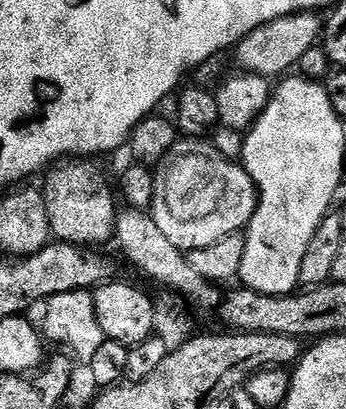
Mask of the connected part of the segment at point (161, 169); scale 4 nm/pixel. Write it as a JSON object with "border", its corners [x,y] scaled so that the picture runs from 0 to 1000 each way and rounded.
{"border":[[[517,342],[509,345],[500,362],[488,362],[488,372],[460,394],[460,403],[445,408],[448,457],[442,460],[442,499],[431,516],[436,535],[454,548],[454,557],[465,557],[465,570],[506,599],[509,606],[532,616],[549,616],[569,606],[604,606],[610,597],[627,597],[639,587],[650,587],[650,577],[665,572],[688,572],[725,545],[725,531],[737,526],[737,511],[749,504],[749,474],[737,465],[714,418],[702,413],[691,396],[668,396],[659,386],[645,386],[627,369],[618,355],[598,342]]]}

